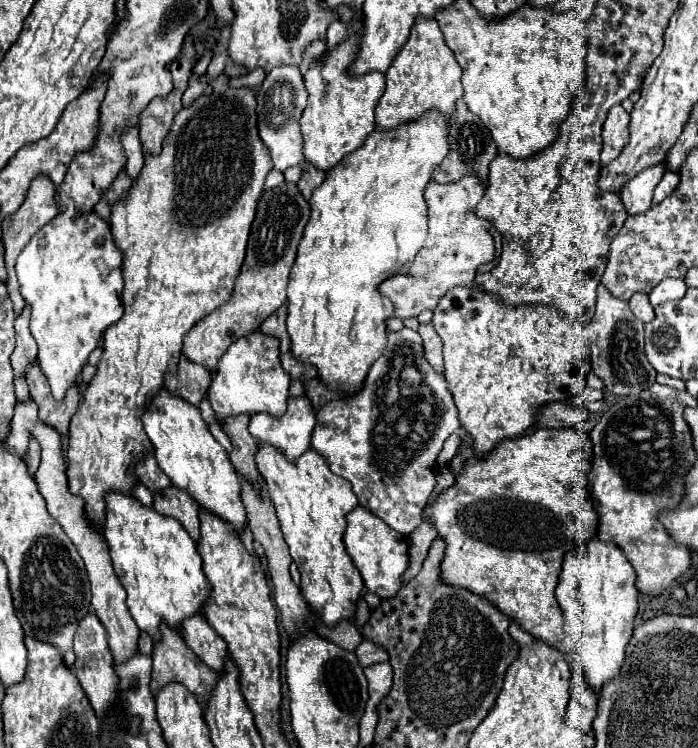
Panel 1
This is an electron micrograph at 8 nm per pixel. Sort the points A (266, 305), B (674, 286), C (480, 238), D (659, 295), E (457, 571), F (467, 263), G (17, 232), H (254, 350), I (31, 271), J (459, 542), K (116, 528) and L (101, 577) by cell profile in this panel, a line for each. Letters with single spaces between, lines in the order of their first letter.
A
B D
C F
E J
G
H
I
K
L

